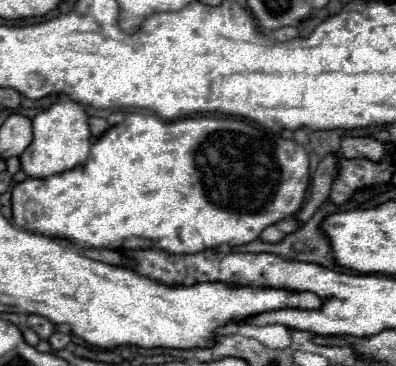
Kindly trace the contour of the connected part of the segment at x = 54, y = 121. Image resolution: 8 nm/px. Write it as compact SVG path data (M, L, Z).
M73 100L55 102L49 110L33 118L33 140L19 156L21 170L31 178L47 178L83 166L89 156L89 146L91 146L89 138L91 132L89 132L85 110Z

